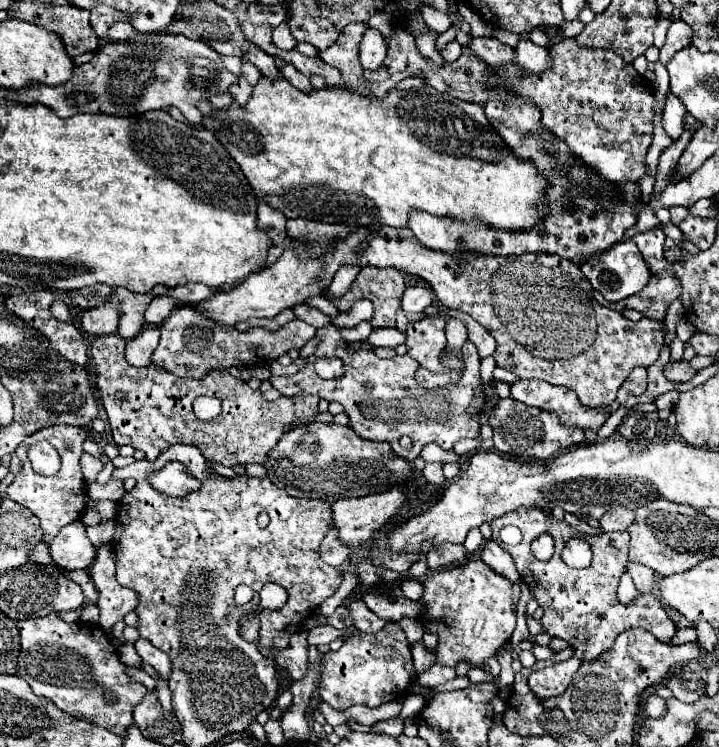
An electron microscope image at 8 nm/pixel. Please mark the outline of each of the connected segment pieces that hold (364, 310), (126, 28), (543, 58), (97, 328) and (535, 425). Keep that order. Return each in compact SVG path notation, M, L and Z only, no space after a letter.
M357 300L347 312L339 312L335 318L331 318L331 324L337 328L353 328L363 320L371 320L373 316L373 304L369 300Z
M115 22L115 24L109 28L107 38L113 40L113 42L123 42L123 40L131 38L133 34L135 34L135 28L133 28L131 24L127 24L127 22Z
M521 40L515 46L515 64L523 72L541 74L551 68L551 56L547 48L541 48L531 40Z
M115 304L99 306L95 310L83 312L81 316L81 330L93 338L117 334L117 324L119 324L119 306Z
M511 398L497 400L497 404L487 416L487 424L493 428L495 450L509 456L549 460L575 444L587 442L583 428L565 428L565 424L559 424L559 418L555 416L555 412L527 408L523 402L517 402Z

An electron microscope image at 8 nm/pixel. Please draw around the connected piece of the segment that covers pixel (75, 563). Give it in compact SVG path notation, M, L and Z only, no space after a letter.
M75 520L73 524L67 524L61 528L59 536L49 546L53 560L65 568L65 570L77 570L77 568L89 568L97 550L93 548L91 540L85 534L85 526L81 520Z

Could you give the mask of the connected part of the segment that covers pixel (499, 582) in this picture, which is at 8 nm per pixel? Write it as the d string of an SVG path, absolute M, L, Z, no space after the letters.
M469 560L461 566L431 572L425 582L425 594L419 602L409 600L401 586L377 588L375 592L363 592L363 602L371 612L383 620L403 620L421 618L427 632L439 636L437 662L455 668L459 660L469 660L479 666L511 640L515 630L513 612L513 584L493 572L483 560Z

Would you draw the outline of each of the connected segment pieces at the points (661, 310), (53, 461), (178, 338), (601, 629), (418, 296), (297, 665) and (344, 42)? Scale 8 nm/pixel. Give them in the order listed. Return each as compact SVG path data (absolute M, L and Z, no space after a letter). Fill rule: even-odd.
M663 270L663 272L657 272L657 274L651 276L651 280L647 282L647 288L643 288L643 292L639 292L635 296L629 296L627 300L611 304L599 292L597 292L597 300L601 304L609 306L609 308L619 310L619 312L625 310L625 308L635 308L643 316L661 320L661 318L665 318L667 308L671 306L671 302L679 298L679 292L681 292L679 278L673 272Z
M47 442L33 444L33 448L29 450L29 462L31 462L31 468L41 472L43 476L55 476L55 472L59 472L61 467L57 450Z
M179 306L161 324L161 342L151 356L151 364L165 368L167 372L179 378L187 376L201 380L211 370L229 370L233 366L241 368L243 364L253 366L257 364L257 358L263 362L279 358L287 354L291 348L303 348L315 334L316 328L301 320L293 320L291 324L285 324L277 332L265 328L237 332L233 326L213 324L191 306Z
M519 508L519 512L511 512L491 522L493 540L511 554L515 568L523 582L533 590L535 600L543 608L541 626L545 634L563 638L571 648L573 656L565 662L551 666L549 670L537 670L529 676L529 688L539 698L551 698L565 692L571 682L571 676L579 670L579 666L587 660L595 660L599 654L607 652L615 638L627 628L645 628L657 636L661 642L671 642L677 628L662 603L652 594L638 596L631 604L625 605L617 598L617 584L621 574L627 568L627 550L629 550L629 532L605 532L601 536L581 534L577 528L569 526L565 520L557 520L551 514L545 514L543 508ZM551 534L555 540L555 554L549 562L541 562L531 554L531 542L541 536ZM573 536L585 538L593 548L593 562L585 570L567 568L561 560L561 550L565 542Z
M411 286L403 292L401 298L401 308L405 312L423 312L427 306L433 304L433 294L427 288L419 288L419 286Z
M295 632L291 636L291 644L275 652L275 662L279 668L285 668L293 680L303 680L309 666L308 648L307 632Z
M347 24L339 40L335 40L331 48L319 52L319 58L343 72L348 91L370 97L369 89L363 84L363 66L359 62L359 42L365 30L365 24Z

